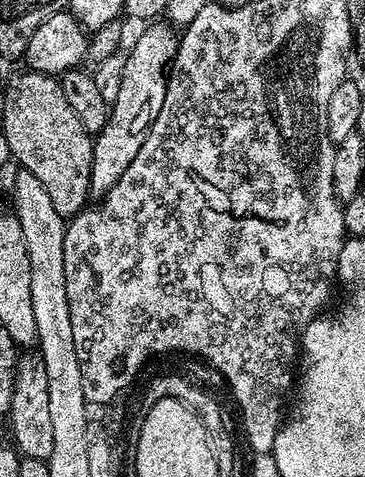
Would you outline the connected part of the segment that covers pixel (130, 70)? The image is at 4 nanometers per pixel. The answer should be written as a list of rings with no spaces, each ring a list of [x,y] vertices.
[[[153,21],[146,27],[149,28],[134,41],[133,48],[128,48],[119,97],[115,97],[111,104],[107,125],[103,125],[103,129],[93,141],[89,186],[89,194],[93,197],[104,197],[115,185],[115,181],[123,177],[127,165],[131,165],[131,161],[135,161],[139,154],[139,149],[143,149],[143,141],[147,141],[147,133],[151,125],[155,125],[159,109],[163,109],[163,97],[169,84],[169,68],[173,58],[177,56],[179,35],[165,21]]]

